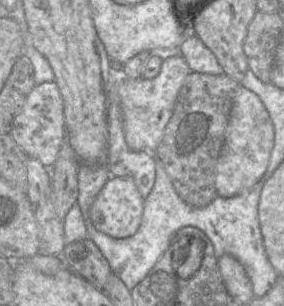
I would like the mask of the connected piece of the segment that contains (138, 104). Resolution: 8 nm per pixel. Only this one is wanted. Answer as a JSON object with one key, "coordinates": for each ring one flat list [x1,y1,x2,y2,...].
{"coordinates":[[174,55,163,59,158,75,152,79,129,78,124,74,123,67,120,71,114,71,110,68,110,76,112,76,113,80,118,81,118,94,123,111,125,140,131,150,147,151,150,153,155,152,164,133,165,127,173,114,179,90,190,72,191,70,182,55]]}

